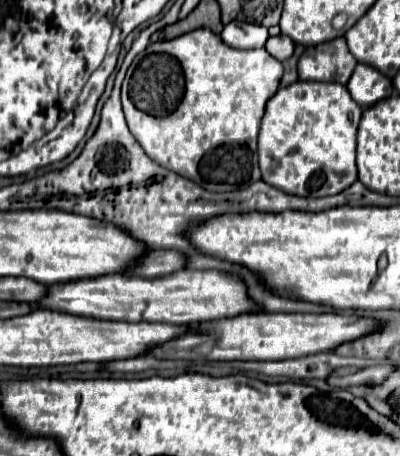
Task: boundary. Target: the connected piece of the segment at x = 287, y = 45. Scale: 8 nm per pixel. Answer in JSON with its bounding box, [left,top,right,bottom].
[265,35,295,61]

